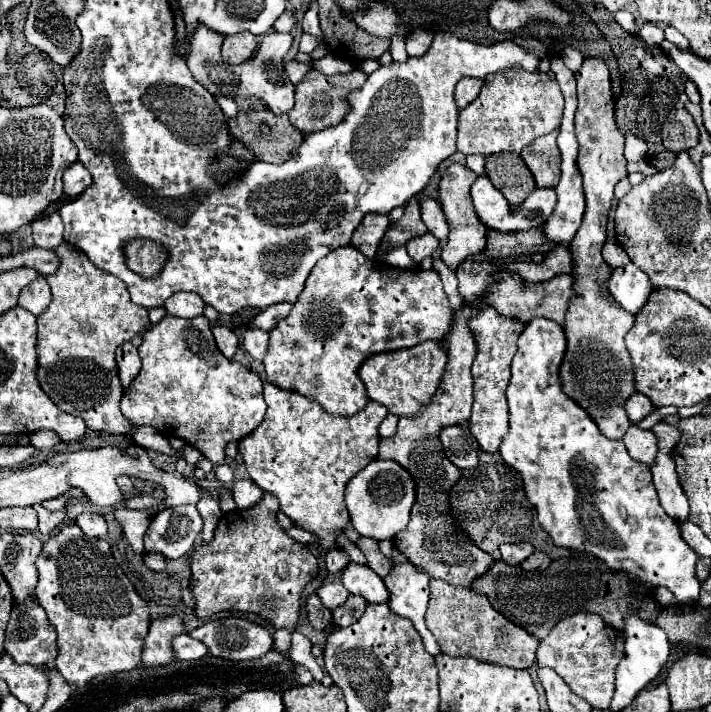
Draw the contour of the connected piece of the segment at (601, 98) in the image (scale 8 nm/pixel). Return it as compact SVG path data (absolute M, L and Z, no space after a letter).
M584 59L576 71L578 83L578 109L576 109L576 139L580 145L576 165L584 179L586 211L578 233L570 243L570 251L576 263L576 297L572 299L566 313L566 339L568 351L562 363L564 393L576 399L590 417L596 421L600 431L608 439L622 439L630 427L624 411L624 401L634 393L632 387L632 363L624 347L624 335L632 329L634 315L628 315L618 305L602 299L600 287L606 287L612 269L602 259L602 245L606 239L606 215L614 197L614 185L628 175L624 157L624 135L618 131L614 121L614 97L610 89L610 73L602 59Z

